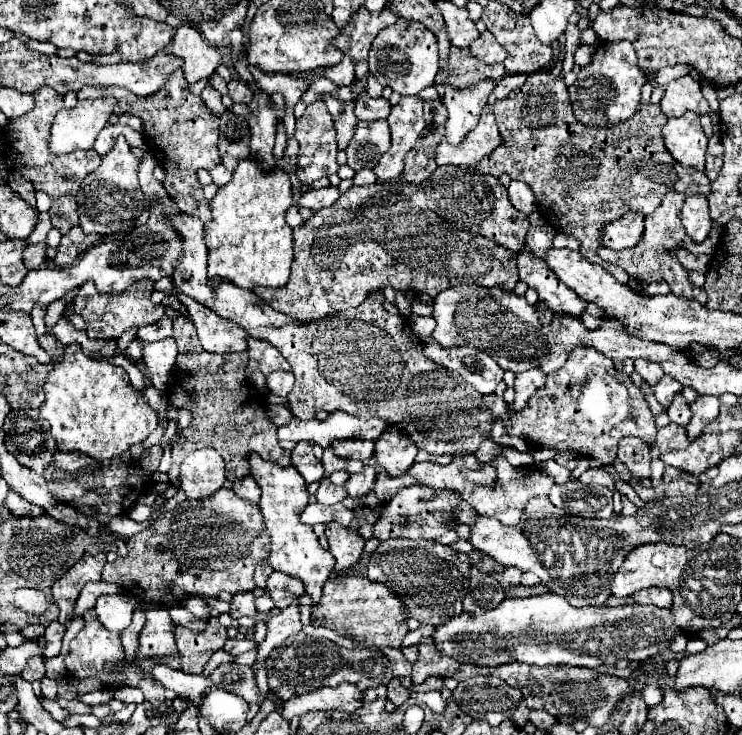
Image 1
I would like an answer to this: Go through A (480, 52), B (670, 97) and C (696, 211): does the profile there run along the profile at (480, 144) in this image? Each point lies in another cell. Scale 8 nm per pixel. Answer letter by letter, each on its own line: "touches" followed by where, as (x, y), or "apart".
A: apart
B: apart
C: apart

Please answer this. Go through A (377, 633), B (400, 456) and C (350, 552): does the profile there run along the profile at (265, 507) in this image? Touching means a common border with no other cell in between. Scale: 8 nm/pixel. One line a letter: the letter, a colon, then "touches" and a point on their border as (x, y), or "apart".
A: touches (321, 592)
B: apart
C: touches (333, 557)

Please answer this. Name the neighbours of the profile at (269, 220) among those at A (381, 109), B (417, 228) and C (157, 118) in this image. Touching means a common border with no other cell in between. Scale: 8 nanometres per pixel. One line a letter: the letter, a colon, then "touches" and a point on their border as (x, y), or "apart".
A: apart
B: touches (290, 268)
C: touches (211, 212)

